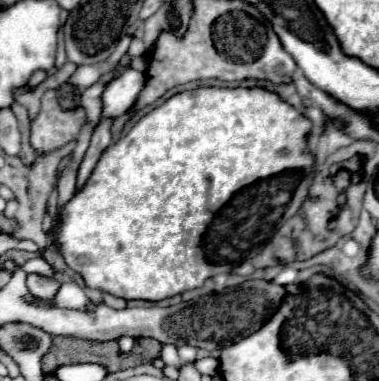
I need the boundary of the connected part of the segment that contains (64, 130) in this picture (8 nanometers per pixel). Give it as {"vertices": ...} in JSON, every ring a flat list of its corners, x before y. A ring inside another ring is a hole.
{"vertices":[[46,91,42,95,40,113,32,121,32,145,42,153,52,151,72,141,82,125,84,125,84,109,62,111,56,101,56,93]]}

